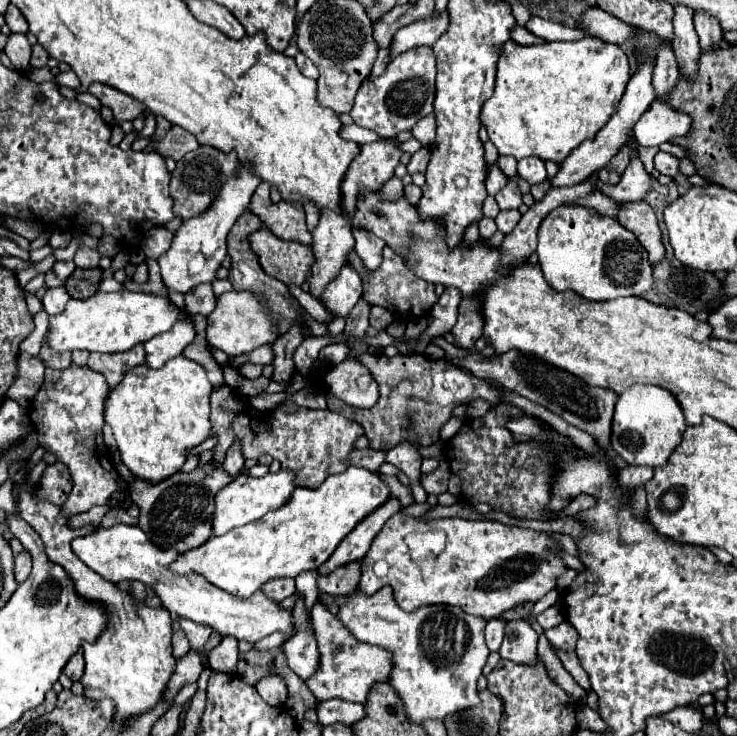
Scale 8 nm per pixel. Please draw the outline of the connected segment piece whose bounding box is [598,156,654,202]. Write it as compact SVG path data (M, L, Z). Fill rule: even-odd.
M634 156L616 186L598 184L598 190L608 194L610 198L614 198L616 202L638 202L638 200L646 198L646 194L652 188L652 182L654 182L652 174L644 168L640 158Z

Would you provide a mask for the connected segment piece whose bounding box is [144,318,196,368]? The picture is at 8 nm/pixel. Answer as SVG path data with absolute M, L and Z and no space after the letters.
M184 318L178 320L168 332L162 332L154 338L150 338L144 348L146 348L146 364L150 368L158 368L164 366L170 358L180 356L184 352L184 348L194 340L196 332L194 332L194 320L192 318Z

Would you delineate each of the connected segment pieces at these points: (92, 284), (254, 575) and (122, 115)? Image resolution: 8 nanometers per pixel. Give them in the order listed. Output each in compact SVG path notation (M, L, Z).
M76 268L68 276L64 288L72 298L90 298L92 294L96 294L96 290L100 286L100 280L102 280L102 270L100 268L92 268L92 270Z
M350 466L346 474L330 476L316 490L294 488L288 502L260 518L250 526L238 526L224 536L212 536L206 544L188 550L170 564L174 574L198 574L214 586L238 594L252 596L268 580L294 578L304 570L318 570L346 534L372 510L390 496L388 486L376 472Z
M94 82L88 86L88 92L94 94L106 108L110 108L114 112L114 118L118 122L124 122L124 120L134 120L136 116L140 116L142 112L146 112L146 108L142 106L142 102L126 96L124 92L108 86L108 84L100 84L100 82Z

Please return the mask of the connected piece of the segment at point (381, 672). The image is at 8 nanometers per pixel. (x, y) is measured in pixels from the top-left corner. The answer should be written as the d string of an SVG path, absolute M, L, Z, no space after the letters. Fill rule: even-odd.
M320 600L314 602L310 614L312 614L312 624L316 630L316 640L320 650L320 666L318 672L306 680L306 686L312 690L318 702L330 698L342 698L348 702L364 704L370 684L380 680L386 682L390 674L390 654L380 646L362 644L352 634L346 634L346 630L338 626L338 618L330 614L330 610Z

